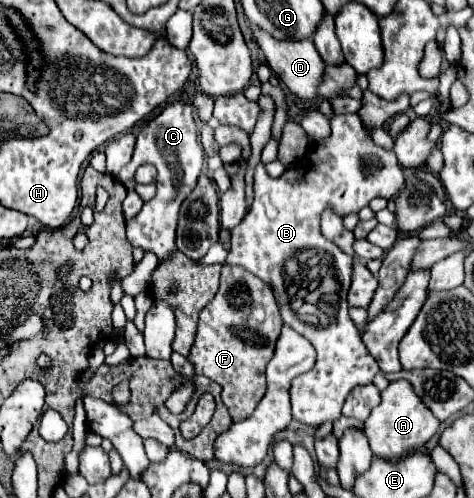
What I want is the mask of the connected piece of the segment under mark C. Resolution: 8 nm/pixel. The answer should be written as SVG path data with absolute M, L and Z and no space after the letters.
M186 102L168 104L144 130L138 134L136 148L132 160L118 172L118 180L126 182L134 178L134 172L140 164L154 164L158 170L158 194L144 203L142 211L126 222L126 234L132 246L140 246L142 250L152 250L162 260L170 250L174 250L174 232L178 222L178 210L188 192L192 192L198 174L202 172L202 144L198 144L198 126L192 116L192 106Z

